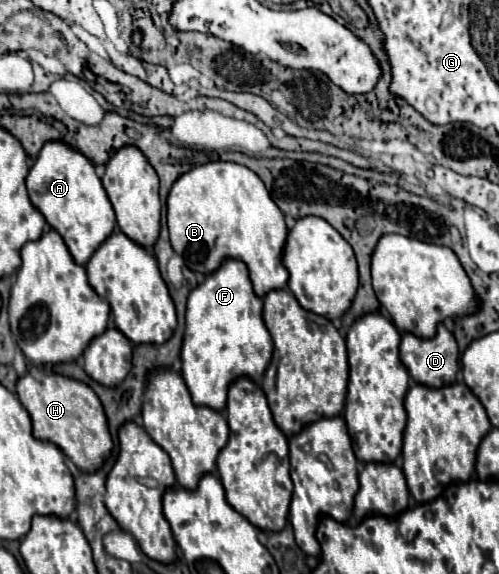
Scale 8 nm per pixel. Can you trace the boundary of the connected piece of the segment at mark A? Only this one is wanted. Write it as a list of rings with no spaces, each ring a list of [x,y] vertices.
[[[48,142],[40,150],[26,178],[26,186],[34,208],[40,210],[50,228],[62,236],[74,262],[80,266],[90,260],[90,254],[102,244],[102,238],[106,238],[110,230],[116,230],[116,216],[106,190],[96,176],[94,164],[64,142]]]

